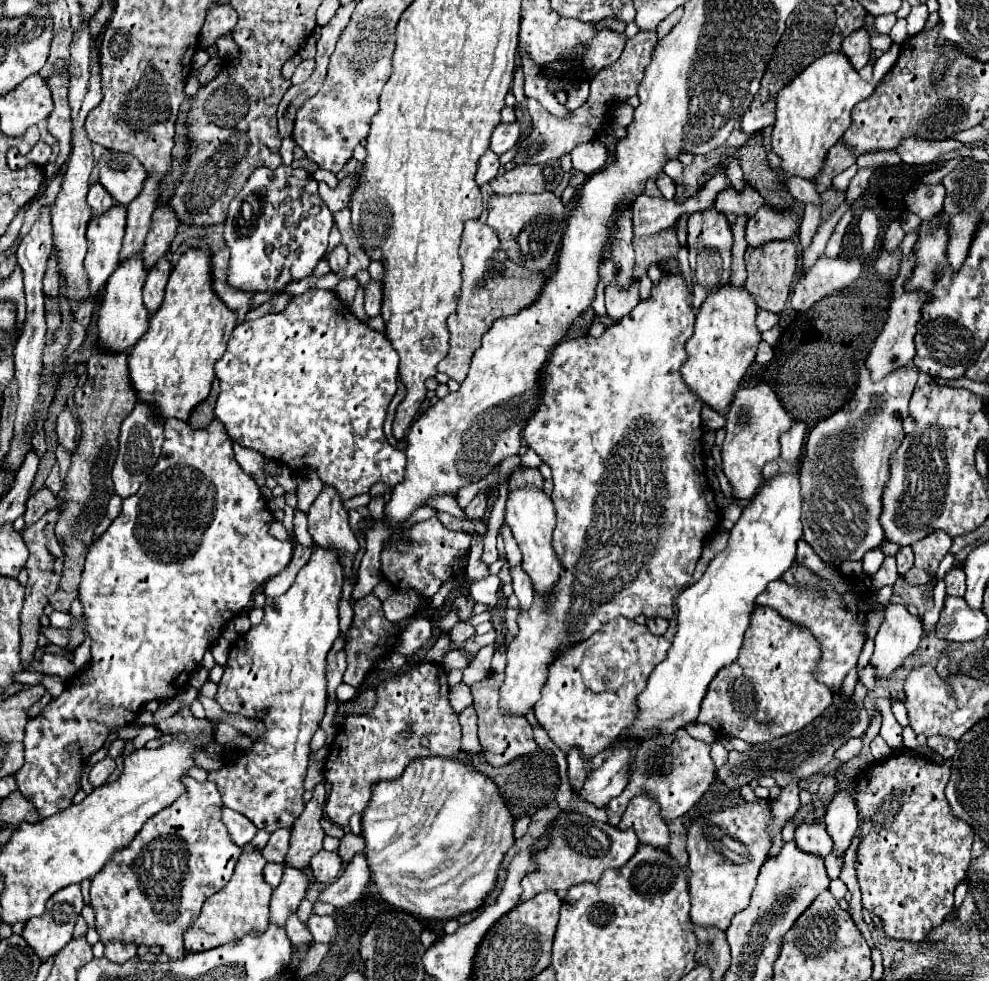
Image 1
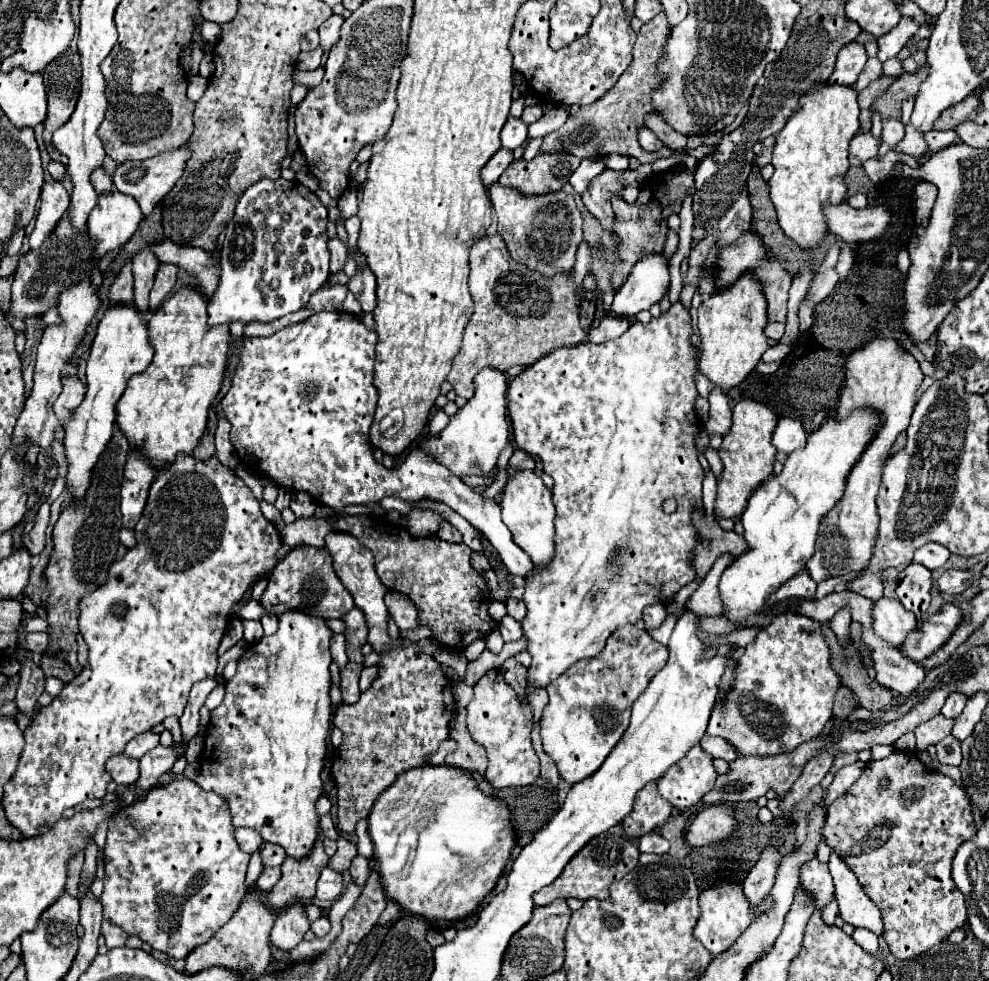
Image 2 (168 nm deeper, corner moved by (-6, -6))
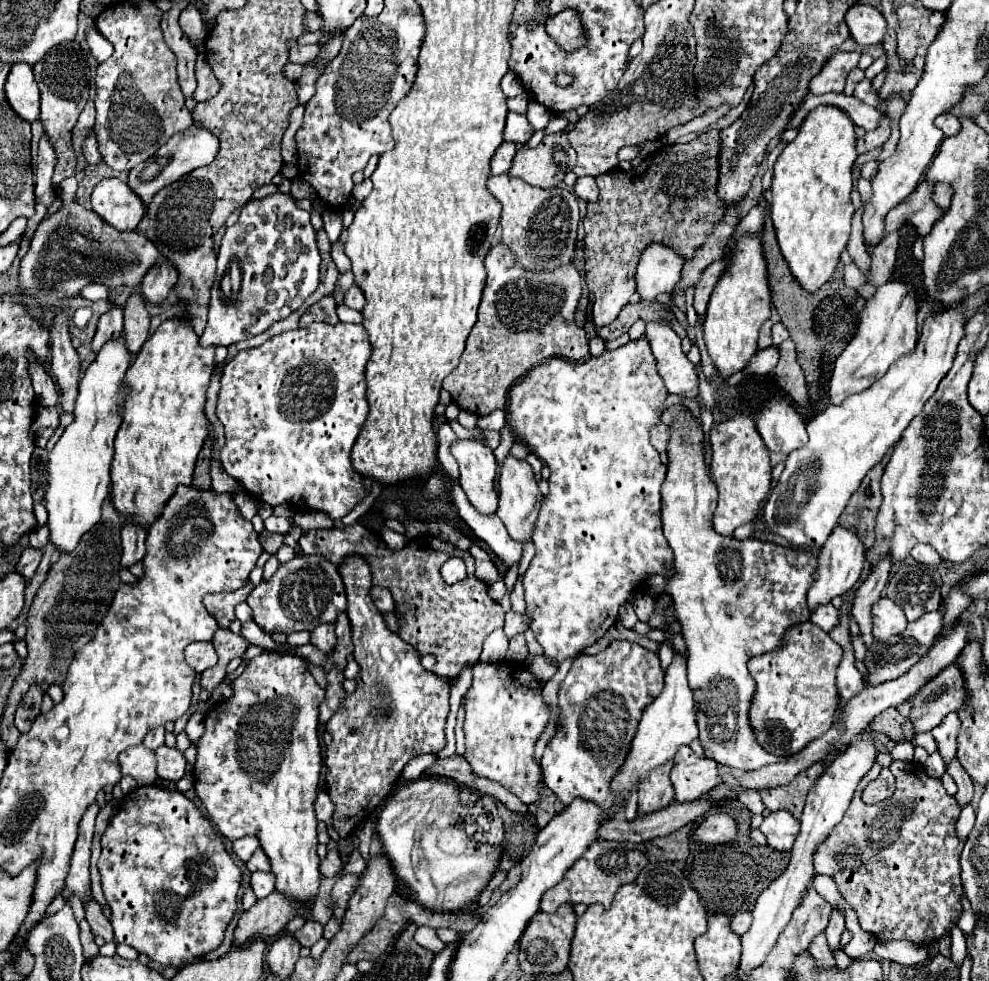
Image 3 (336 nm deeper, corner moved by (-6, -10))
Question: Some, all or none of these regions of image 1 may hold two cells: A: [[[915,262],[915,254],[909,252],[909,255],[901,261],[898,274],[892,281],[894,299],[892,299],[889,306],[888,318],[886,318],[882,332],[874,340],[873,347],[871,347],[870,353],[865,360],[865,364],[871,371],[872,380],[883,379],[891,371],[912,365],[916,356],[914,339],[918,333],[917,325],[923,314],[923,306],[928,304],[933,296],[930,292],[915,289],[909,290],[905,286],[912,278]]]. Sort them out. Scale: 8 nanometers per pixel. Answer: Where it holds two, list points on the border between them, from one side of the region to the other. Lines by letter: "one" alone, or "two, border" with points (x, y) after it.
A: one

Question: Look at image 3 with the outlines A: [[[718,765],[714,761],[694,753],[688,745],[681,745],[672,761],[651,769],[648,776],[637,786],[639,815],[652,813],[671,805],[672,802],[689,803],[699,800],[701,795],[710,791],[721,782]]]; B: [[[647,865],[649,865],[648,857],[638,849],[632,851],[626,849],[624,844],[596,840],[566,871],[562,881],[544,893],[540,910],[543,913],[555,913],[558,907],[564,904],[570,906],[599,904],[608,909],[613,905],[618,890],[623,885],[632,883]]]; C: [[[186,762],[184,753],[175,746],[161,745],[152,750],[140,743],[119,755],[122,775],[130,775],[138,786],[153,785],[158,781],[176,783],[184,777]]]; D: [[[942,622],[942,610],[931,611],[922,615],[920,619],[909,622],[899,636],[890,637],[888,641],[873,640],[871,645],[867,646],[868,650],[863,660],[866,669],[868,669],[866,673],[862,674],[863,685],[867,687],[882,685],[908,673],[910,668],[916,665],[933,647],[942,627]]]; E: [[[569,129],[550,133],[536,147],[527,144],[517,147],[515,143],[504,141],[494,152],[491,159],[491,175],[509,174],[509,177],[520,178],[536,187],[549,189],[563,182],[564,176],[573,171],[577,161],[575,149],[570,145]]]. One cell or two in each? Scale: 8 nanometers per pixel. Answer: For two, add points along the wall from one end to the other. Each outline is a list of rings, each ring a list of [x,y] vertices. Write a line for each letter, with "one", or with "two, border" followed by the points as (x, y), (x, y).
A: two, border (672, 761), (669, 779), (675, 801)
B: one
C: two, border (155, 750), (156, 765), (158, 780)
D: one
E: two, border (518, 147), (513, 154), (508, 173)

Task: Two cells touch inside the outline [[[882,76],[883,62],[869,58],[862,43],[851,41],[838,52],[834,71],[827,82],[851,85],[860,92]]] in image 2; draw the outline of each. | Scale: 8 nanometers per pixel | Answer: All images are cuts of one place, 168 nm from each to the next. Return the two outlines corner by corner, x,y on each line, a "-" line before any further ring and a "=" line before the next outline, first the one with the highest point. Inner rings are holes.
856,41
847,43
838,52
834,71
827,82
853,86
863,72
868,59
865,45
=
869,58
864,66
863,72
859,75
858,80
854,83
854,89
856,91
862,91
868,87
872,81
876,81
879,77
883,76
883,62
880,62
877,58

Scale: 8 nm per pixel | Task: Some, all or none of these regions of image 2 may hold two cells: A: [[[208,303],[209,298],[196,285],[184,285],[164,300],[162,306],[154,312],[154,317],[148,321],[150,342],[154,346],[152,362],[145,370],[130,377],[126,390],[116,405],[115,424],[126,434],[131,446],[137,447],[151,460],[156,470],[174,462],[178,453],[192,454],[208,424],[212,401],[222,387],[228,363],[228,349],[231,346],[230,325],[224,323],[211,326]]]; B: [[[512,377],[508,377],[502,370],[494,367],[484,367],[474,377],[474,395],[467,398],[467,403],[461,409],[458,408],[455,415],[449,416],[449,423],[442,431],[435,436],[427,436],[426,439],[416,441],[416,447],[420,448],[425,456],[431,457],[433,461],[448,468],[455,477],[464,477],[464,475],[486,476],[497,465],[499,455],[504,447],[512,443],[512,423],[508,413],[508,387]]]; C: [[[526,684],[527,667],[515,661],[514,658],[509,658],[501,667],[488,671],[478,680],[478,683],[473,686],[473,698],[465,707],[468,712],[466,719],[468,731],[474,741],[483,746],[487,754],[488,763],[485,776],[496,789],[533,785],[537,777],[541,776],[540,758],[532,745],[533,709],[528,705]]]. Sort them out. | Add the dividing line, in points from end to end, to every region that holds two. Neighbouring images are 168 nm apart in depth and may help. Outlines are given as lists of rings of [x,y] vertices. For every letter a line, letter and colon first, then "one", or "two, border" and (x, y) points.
A: one
B: one
C: two, border (498, 669), (520, 700), (527, 704)

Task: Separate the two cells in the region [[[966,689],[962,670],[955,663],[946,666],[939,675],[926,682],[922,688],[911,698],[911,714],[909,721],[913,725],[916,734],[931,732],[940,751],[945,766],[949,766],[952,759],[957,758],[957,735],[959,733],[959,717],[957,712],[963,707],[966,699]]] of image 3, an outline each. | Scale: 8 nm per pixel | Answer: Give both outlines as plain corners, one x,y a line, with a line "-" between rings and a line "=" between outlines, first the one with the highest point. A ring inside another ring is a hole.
955,663
946,666
911,698
909,721
914,732
932,732
948,713
963,707
966,695
962,670
=
950,712
940,725
932,730
932,736
937,744
937,750
940,751
942,761
945,766
949,766
952,759
957,758
957,735
959,733
959,717
957,712

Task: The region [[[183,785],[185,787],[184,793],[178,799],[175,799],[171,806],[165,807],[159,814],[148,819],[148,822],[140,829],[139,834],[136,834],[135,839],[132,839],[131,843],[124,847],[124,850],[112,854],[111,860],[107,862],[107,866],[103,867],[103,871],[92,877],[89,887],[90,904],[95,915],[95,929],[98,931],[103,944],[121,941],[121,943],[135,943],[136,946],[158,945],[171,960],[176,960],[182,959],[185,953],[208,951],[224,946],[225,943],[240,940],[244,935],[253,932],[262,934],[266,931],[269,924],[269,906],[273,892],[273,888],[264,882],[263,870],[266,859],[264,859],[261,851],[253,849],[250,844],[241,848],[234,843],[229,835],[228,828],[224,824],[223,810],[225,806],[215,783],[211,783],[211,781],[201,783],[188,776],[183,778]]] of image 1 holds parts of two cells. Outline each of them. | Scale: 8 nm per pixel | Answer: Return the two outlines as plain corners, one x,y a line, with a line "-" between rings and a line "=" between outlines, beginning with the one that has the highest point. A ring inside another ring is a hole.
190,776
183,778
183,785
184,793
171,806
148,819
135,839
124,850
112,854
103,871
92,877
90,904
95,915
95,929
103,944
121,941
135,943
136,946
158,945
171,960
182,959
185,955
184,933
198,918
206,899
230,881
242,848
234,843
224,824
225,806
221,793
215,783
201,783
=
251,845
242,848
242,853
228,884
202,904
200,914
183,936
185,953
199,953
225,943
242,939
244,935
256,932
262,934
269,924
269,906
273,888
264,882
266,865
261,851

